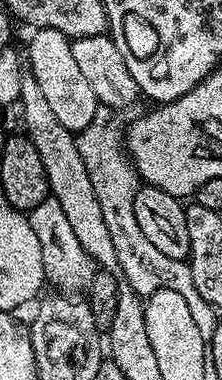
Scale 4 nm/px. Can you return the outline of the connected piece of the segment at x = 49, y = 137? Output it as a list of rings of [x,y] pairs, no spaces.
[[[25,72],[23,88],[19,99],[21,118],[25,121],[24,133],[35,144],[39,156],[43,159],[43,168],[47,168],[47,180],[51,197],[59,200],[63,208],[63,216],[71,223],[79,244],[102,270],[116,271],[118,269],[115,244],[111,244],[111,232],[107,232],[107,224],[103,220],[103,208],[99,208],[99,200],[95,196],[95,188],[91,188],[91,176],[87,176],[87,168],[83,165],[83,156],[79,156],[77,139],[74,131],[63,128],[47,105],[47,99],[39,88],[35,76]]]

